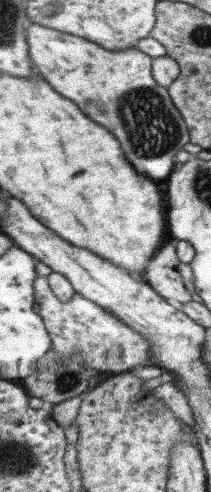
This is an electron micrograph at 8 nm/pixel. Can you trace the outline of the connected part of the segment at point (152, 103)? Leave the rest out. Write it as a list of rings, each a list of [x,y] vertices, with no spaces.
[[[32,23],[28,27],[29,56],[35,64],[36,70],[62,96],[77,102],[77,105],[98,124],[105,126],[117,136],[125,150],[126,156],[133,162],[138,172],[148,175],[154,180],[168,181],[172,171],[177,166],[176,154],[191,142],[189,126],[181,111],[174,104],[168,87],[158,84],[153,75],[153,59],[142,50],[104,50],[102,46],[94,44],[90,39]]]

